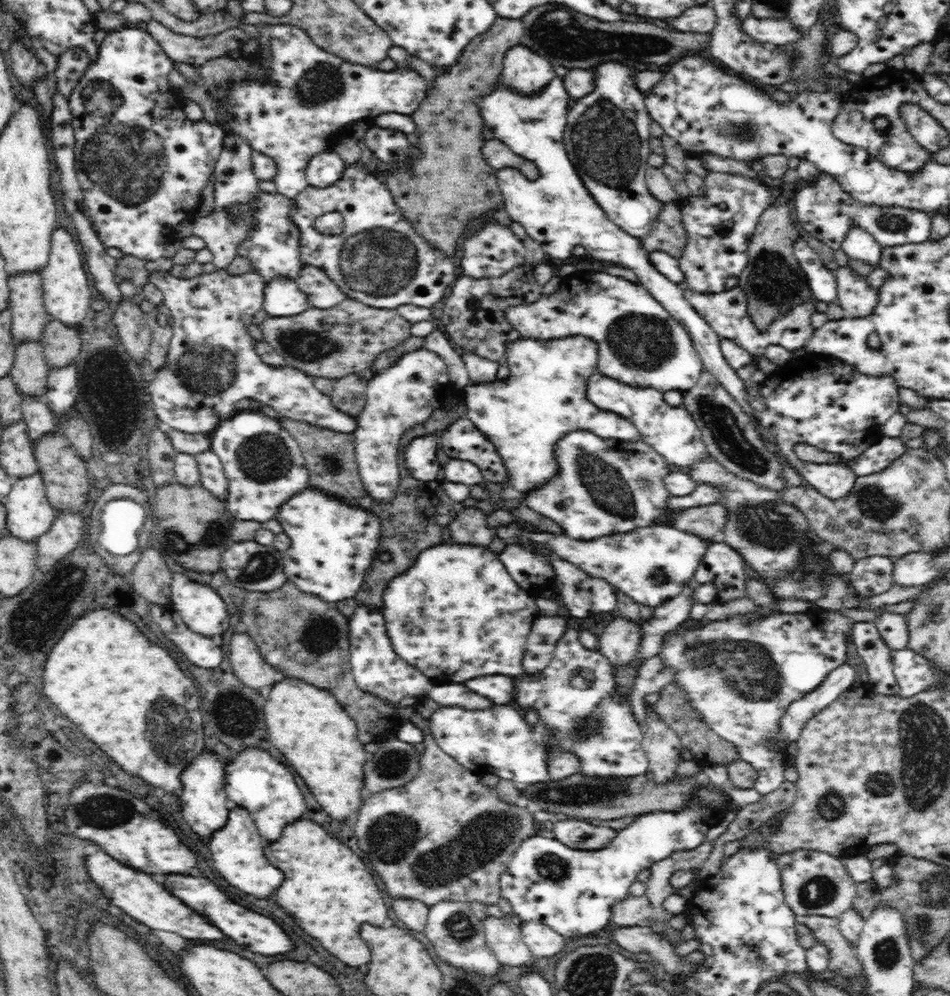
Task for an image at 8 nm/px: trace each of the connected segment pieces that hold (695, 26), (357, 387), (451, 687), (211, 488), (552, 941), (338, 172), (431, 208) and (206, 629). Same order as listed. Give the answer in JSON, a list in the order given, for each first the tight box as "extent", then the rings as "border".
[{"extent":[663,4,717,33],"border":[[[709,4],[696,5],[684,10],[674,20],[663,20],[667,28],[682,32],[711,33],[717,24],[717,16]]]},{"extent":[330,373,367,419],"border":[[[350,373],[335,379],[330,400],[338,410],[356,419],[367,401],[367,382],[360,373]]]},{"extent":[429,683,494,710],"border":[[[441,683],[430,690],[429,698],[442,706],[457,706],[466,710],[488,710],[494,701],[469,690],[464,683]]]},{"extent":[194,449,228,501],"border":[[[212,449],[194,455],[200,473],[200,482],[216,498],[226,501],[228,498],[228,479],[220,457]]]},{"extent":[520,920,566,960],"border":[[[537,920],[522,921],[520,930],[524,942],[538,960],[552,958],[566,951],[565,937]]]},{"extent":[305,150,346,188],"border":[[[334,150],[316,154],[314,158],[310,159],[306,168],[305,175],[308,184],[316,188],[332,186],[342,178],[346,166],[345,160],[342,160]]]},{"extent":[385,17,523,256],"border":[[[498,17],[485,33],[479,34],[466,45],[454,66],[445,68],[444,72],[440,72],[434,78],[434,88],[427,92],[426,99],[411,115],[416,126],[415,134],[418,137],[415,148],[420,154],[414,158],[414,162],[410,160],[410,163],[400,165],[386,176],[385,185],[391,192],[398,209],[402,209],[404,219],[424,240],[427,240],[434,248],[440,249],[446,256],[456,256],[459,251],[458,242],[468,230],[466,226],[468,210],[476,210],[478,212],[476,216],[480,216],[480,220],[486,220],[492,212],[505,207],[497,183],[497,170],[486,163],[486,159],[482,157],[481,149],[485,139],[482,134],[484,122],[479,101],[499,86],[506,51],[516,44],[521,44],[522,35],[523,21],[521,18]]]},{"extent":[170,573,230,636],"border":[[[182,573],[174,574],[170,604],[190,630],[203,636],[222,636],[230,620],[226,603],[217,591],[189,580]]]}]

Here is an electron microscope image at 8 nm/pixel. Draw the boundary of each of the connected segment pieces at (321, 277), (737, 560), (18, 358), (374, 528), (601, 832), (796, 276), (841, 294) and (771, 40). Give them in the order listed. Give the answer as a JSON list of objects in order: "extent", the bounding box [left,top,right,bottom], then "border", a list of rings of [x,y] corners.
[{"extent":[295,265,347,309],"border":[[[303,265],[295,281],[314,308],[329,309],[347,299],[338,285],[318,267]]]},{"extent":[693,538,747,602],"border":[[[720,538],[708,541],[703,562],[693,580],[698,585],[714,583],[718,598],[714,602],[730,602],[747,596],[746,561],[738,551],[730,549]]]},{"extent":[9,342,49,396],"border":[[[17,342],[15,360],[9,375],[24,396],[44,396],[49,366],[39,342]]]},{"extent":[275,485,382,603],"border":[[[312,485],[284,502],[275,519],[291,542],[290,549],[282,558],[287,579],[302,593],[314,595],[317,600],[336,603],[353,598],[363,586],[368,569],[382,553],[382,525],[378,515]]]},{"extent":[552,818,617,850],"border":[[[570,818],[565,821],[553,821],[552,832],[554,839],[574,850],[602,850],[617,834],[617,831],[610,827],[592,825],[589,820],[582,822]]]},{"extent":[737,203,814,331],"border":[[[776,203],[762,212],[750,237],[747,250],[749,263],[737,281],[737,286],[745,290],[749,317],[763,331],[774,322],[774,318],[814,297],[808,279],[793,254],[793,244],[801,238],[792,227],[793,223],[790,206],[786,203]]]},{"extent":[836,265,878,318],"border":[[[849,265],[836,270],[838,292],[836,303],[843,308],[846,318],[864,318],[874,312],[878,304],[878,289],[868,285],[865,277],[854,272]]]},{"extent":[740,15,806,47],"border":[[[750,15],[740,22],[740,27],[758,42],[779,47],[798,42],[806,33],[800,31],[788,18],[754,18]]]}]

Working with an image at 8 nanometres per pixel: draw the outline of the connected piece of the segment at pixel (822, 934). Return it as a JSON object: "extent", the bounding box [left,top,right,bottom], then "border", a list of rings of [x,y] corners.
{"extent":[797,916,863,978],"border":[[[798,916],[797,922],[805,924],[819,944],[829,950],[828,969],[844,978],[863,974],[860,961],[854,953],[855,946],[842,936],[839,929],[839,917]]]}

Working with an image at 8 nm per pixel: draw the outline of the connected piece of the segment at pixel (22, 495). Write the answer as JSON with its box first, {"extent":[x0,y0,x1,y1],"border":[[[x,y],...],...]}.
{"extent":[1,472,58,542],"border":[[[39,472],[28,478],[19,478],[1,503],[7,510],[9,534],[24,542],[36,541],[48,532],[58,514],[58,510],[48,502]]]}

